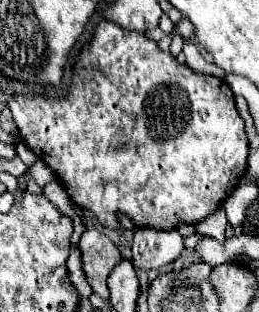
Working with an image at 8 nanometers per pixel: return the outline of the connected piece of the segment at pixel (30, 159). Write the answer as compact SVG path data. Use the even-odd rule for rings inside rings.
M22 141L16 145L16 154L25 164L29 166L38 159L37 156Z

